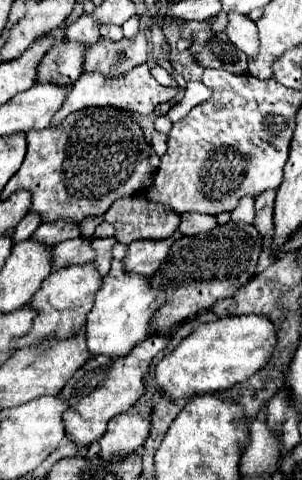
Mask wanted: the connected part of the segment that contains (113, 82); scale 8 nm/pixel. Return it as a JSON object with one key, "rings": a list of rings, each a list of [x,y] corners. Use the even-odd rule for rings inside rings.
{"rings":[[[143,65],[131,69],[127,75],[119,77],[119,79],[107,79],[99,73],[83,73],[77,79],[77,83],[71,85],[63,107],[51,119],[51,127],[59,127],[69,113],[75,113],[75,111],[81,111],[81,109],[87,109],[87,107],[107,107],[109,105],[109,107],[115,107],[115,109],[129,109],[129,111],[139,111],[141,115],[149,115],[159,103],[167,103],[175,95],[177,95],[177,89],[159,85],[153,79],[149,67],[143,67]]]}

